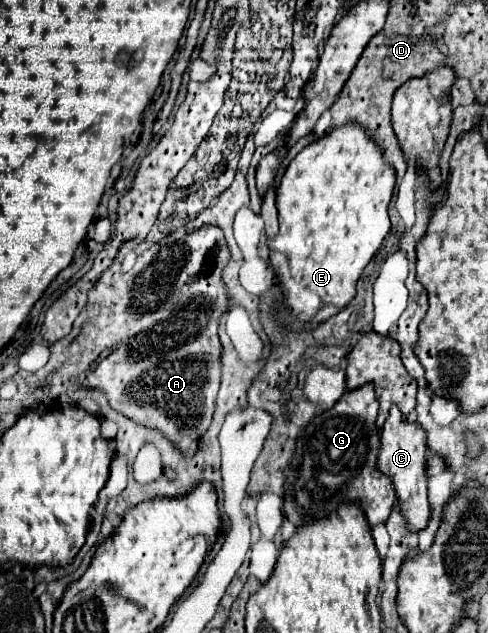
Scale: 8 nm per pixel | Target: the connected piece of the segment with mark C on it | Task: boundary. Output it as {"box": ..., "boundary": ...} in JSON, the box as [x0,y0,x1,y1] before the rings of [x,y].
{"box":[375,409,431,531],"boundary":[[[391,409],[389,417],[385,421],[385,427],[381,431],[381,449],[379,449],[375,467],[379,469],[379,473],[383,473],[391,479],[391,485],[395,489],[395,499],[397,499],[395,503],[405,517],[405,525],[413,531],[421,531],[431,517],[431,507],[429,507],[429,499],[427,499],[425,455],[427,455],[425,431],[421,427],[417,427],[415,423],[403,421],[399,409]]]}

